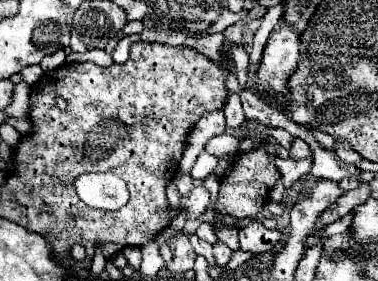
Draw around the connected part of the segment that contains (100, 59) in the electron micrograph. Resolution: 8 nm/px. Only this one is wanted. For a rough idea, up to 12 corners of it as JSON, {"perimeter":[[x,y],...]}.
{"perimeter":[[105,50],[69,52],[67,62],[93,62],[101,68],[113,64]]}

